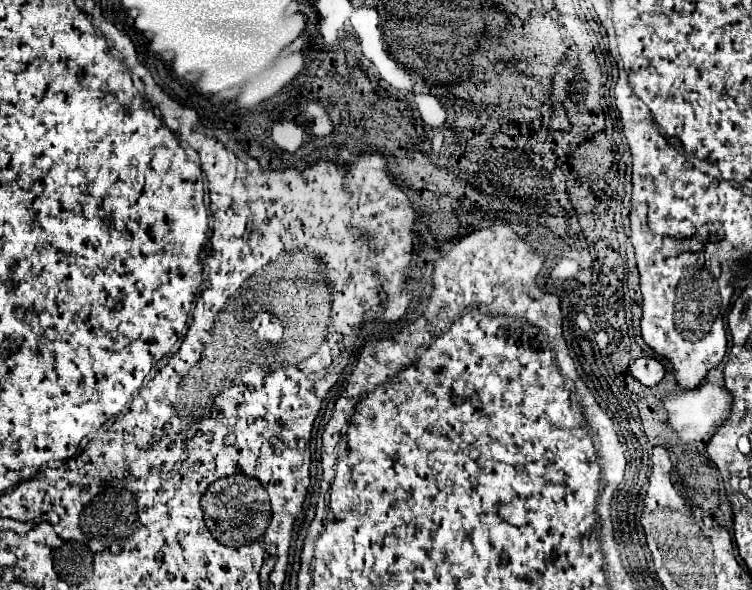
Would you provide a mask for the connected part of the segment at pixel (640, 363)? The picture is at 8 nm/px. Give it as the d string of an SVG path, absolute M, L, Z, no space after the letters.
M641 356L635 362L631 362L629 372L635 380L639 380L643 386L655 386L665 376L665 366L651 356Z

